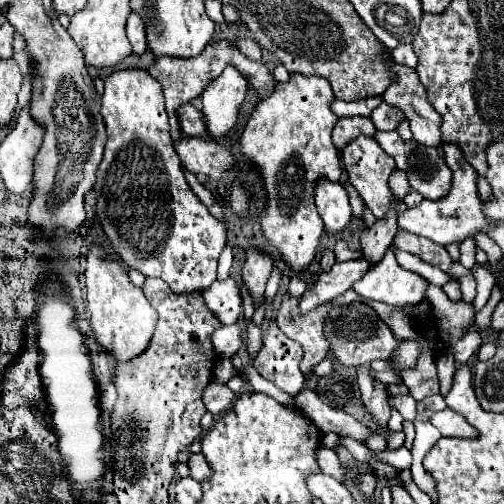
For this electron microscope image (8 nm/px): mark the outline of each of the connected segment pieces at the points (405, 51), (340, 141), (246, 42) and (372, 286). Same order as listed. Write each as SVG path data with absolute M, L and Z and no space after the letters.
M403 44L401 48L395 48L395 50L393 50L393 58L395 58L395 62L407 64L407 66L411 66L411 68L417 66L417 56L415 56L411 44Z
M365 116L339 118L337 126L333 128L333 144L337 150L343 150L351 140L355 140L361 134L365 134L365 136L375 134L375 126L373 126L371 118L365 118Z
M239 38L239 40L235 40L233 42L247 58L251 58L251 60L261 60L261 48L259 48L259 44L253 40L253 38Z
M397 244L389 246L389 252L379 260L375 268L371 268L353 288L359 296L369 300L379 300L385 304L393 304L405 308L409 304L419 304L425 298L425 290L429 282L397 264L395 258Z

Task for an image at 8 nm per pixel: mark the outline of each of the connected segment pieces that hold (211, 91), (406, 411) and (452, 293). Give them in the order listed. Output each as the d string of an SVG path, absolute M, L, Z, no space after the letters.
M225 66L221 76L217 76L201 96L201 112L205 116L209 136L225 136L237 122L239 106L245 100L247 80L235 66Z
M391 396L391 406L397 408L405 420L415 420L417 416L417 400L413 400L413 396Z
M451 278L449 282L445 282L443 286L443 292L449 296L449 300L461 300L461 284L457 278Z

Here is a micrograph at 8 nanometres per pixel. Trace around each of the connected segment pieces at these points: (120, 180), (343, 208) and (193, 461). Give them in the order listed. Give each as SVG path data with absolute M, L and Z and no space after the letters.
M115 70L105 78L101 116L107 126L107 144L95 182L97 216L105 228L113 252L127 266L137 268L145 276L161 278L169 284L173 292L205 290L215 280L217 260L227 242L227 230L225 224L211 216L209 208L205 208L205 204L197 200L197 194L189 188L185 176L181 174L181 160L169 136L169 122L163 98L165 96L161 82L155 80L149 70Z
M325 178L319 180L315 184L315 204L327 232L341 232L343 226L347 226L347 222L351 220L349 196L341 182L331 182Z
M191 454L189 468L191 468L191 478L197 478L199 482L203 482L203 480L213 476L213 468L207 464L203 454Z

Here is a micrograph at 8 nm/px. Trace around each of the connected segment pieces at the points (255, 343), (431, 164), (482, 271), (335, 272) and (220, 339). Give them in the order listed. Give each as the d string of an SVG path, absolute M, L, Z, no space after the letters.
M257 324L245 326L247 328L247 352L255 356L261 350L261 330Z
M379 132L375 134L375 140L381 144L381 148L395 160L397 168L405 170L407 172L407 178L409 178L409 184L413 190L417 190L423 198L431 200L431 198L441 198L443 194L449 192L449 178L453 172L449 172L449 166L445 164L443 158L439 158L437 150L435 148L429 148L429 146L423 146L415 140L411 142L405 142L397 132Z
M475 264L473 276L477 280L477 296L475 296L473 304L475 304L475 310L481 310L485 306L485 302L489 300L489 294L495 284L495 276L480 264Z
M347 260L347 262L335 262L329 274L321 274L315 288L307 290L301 300L301 312L307 312L315 308L321 302L327 302L331 298L341 296L345 290L349 290L373 264L369 260Z
M233 324L233 326L219 328L219 332L213 332L213 346L219 356L229 358L242 347L242 330L239 324Z

